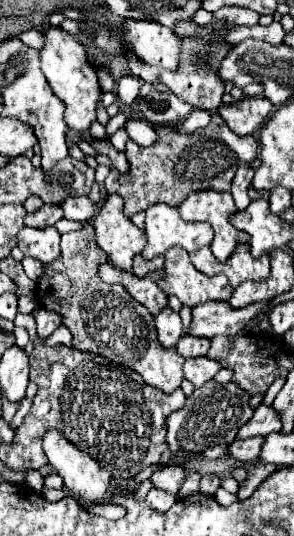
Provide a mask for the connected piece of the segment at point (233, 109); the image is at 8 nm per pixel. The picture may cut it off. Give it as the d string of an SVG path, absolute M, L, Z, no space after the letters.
M253 96L235 104L225 104L217 112L237 136L247 136L255 134L271 118L273 104L265 96Z

